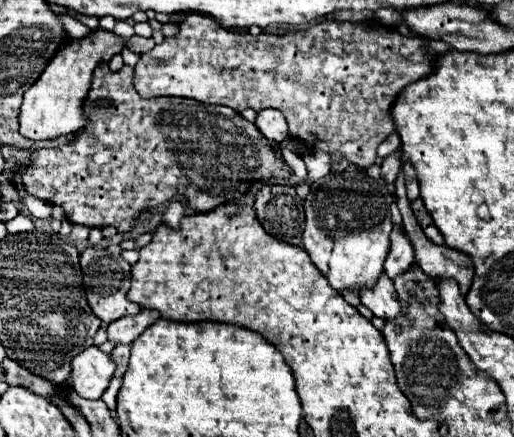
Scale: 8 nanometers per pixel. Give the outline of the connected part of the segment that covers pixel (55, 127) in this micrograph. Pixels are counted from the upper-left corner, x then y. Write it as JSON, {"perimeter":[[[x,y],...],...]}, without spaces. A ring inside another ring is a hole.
{"perimeter":[[[94,30],[82,40],[66,42],[50,60],[38,82],[34,82],[34,86],[24,92],[24,102],[20,106],[20,134],[30,140],[52,140],[80,132],[88,122],[82,112],[82,104],[90,90],[92,72],[96,66],[110,62],[112,56],[122,52],[122,48],[122,38],[104,30]]]}

